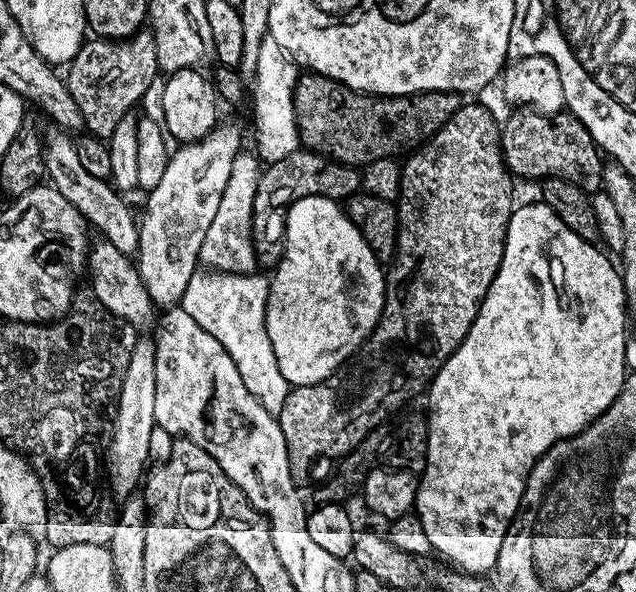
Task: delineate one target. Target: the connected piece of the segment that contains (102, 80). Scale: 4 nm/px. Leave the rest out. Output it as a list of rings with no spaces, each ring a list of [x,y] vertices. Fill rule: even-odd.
[[[146,28],[125,40],[91,37],[83,42],[67,70],[70,71],[65,72],[64,81],[81,125],[83,122],[91,135],[106,140],[124,115],[133,111],[134,105],[149,92],[154,77],[159,77],[156,40]]]

